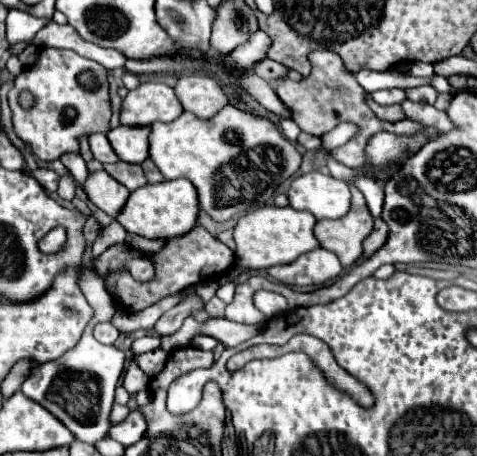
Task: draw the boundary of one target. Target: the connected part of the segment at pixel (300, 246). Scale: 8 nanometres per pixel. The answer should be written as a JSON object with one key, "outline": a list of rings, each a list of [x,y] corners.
{"outline":[[[259,207],[243,215],[235,227],[237,243],[237,265],[245,269],[267,269],[273,265],[293,263],[299,255],[319,247],[317,237],[313,235],[317,219],[309,211],[297,211],[293,207]]]}

